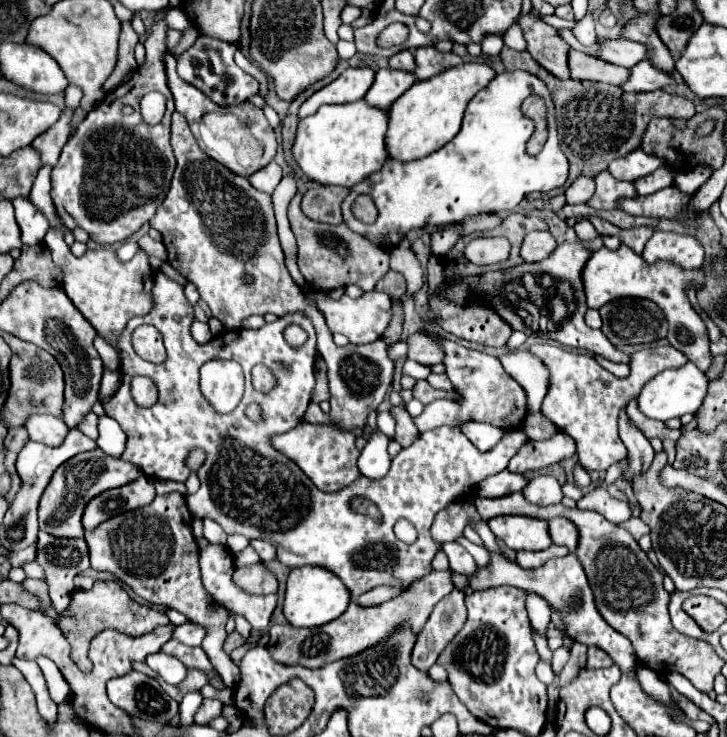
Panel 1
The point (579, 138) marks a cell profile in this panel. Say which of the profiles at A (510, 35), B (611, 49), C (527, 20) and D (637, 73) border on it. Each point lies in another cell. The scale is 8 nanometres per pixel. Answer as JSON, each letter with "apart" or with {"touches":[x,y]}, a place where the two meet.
{"A":{"touches":[514,48]},"B":"apart","C":{"touches":[544,68]},"D":{"touches":[637,92]}}

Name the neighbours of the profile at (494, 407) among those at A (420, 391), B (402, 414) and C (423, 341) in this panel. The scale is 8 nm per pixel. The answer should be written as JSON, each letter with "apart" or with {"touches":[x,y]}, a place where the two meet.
{"A":{"touches":[447,399]},"B":{"touches":[416,425]},"C":{"touches":[441,348]}}

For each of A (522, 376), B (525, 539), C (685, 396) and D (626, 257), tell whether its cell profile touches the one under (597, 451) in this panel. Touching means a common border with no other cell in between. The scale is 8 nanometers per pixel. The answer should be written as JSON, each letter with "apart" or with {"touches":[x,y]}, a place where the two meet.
{"A":{"touches":[547,374]},"B":"apart","C":{"touches":[658,373]},"D":{"touches":[678,350]}}

